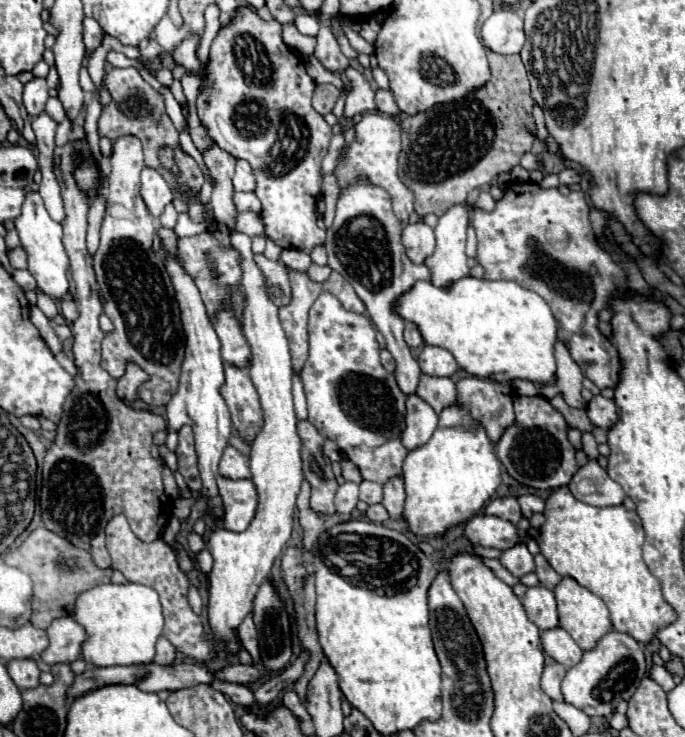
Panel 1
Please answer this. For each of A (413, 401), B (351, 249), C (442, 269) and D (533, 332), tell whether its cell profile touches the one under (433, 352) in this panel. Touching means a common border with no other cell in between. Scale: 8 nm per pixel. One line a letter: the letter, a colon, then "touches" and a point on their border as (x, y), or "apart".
A: apart
B: touches (418, 364)
C: apart
D: touches (448, 350)

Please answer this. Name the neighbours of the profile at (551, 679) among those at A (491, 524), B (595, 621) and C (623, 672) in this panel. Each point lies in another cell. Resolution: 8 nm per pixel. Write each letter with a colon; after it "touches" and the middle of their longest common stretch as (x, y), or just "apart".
A: apart
B: apart
C: touches (560, 684)

